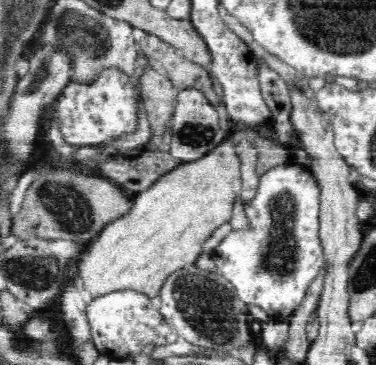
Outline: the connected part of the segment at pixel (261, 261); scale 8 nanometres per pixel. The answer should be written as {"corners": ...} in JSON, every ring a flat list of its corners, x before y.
{"corners":[[299,163,288,167,274,167,260,175,256,196,244,206,250,226,244,230,230,230,226,238,212,252,218,274,235,287,247,307,259,306,272,318,287,319,301,306,313,280,324,266,324,253,319,237,320,187,308,168]]}

